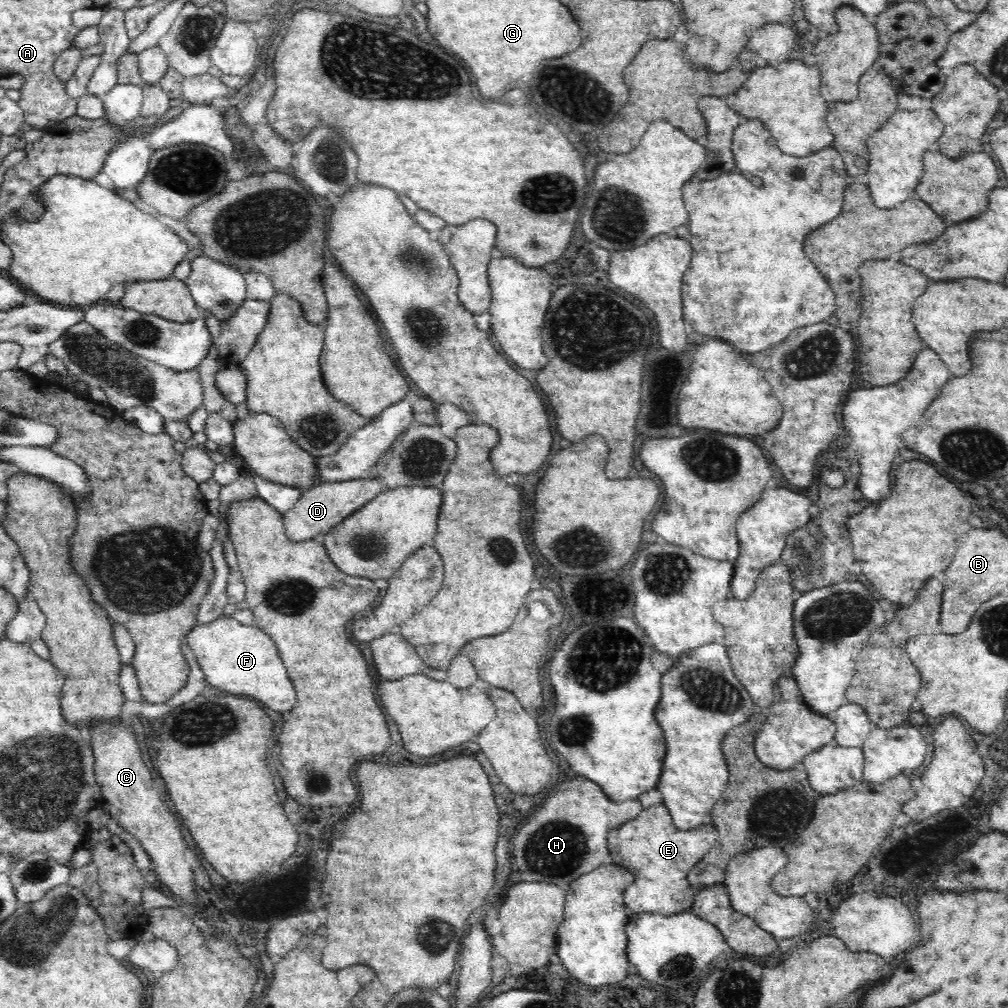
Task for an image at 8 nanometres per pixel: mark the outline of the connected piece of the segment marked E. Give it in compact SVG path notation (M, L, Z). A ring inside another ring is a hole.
M662 804L645 809L636 820L619 826L608 831L607 842L609 860L628 866L634 874L634 884L624 892L626 906L636 914L648 912L670 916L690 911L698 891L689 884L687 876L716 842L718 831L713 823L682 831L675 827L671 814Z

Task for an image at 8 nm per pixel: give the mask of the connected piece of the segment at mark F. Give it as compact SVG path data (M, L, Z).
M220 617L188 630L186 642L205 674L208 684L218 690L244 694L260 700L274 712L286 712L296 706L296 692L282 666L274 642L253 625L242 625L234 617Z

